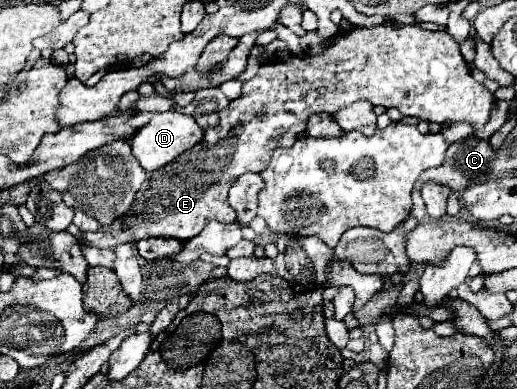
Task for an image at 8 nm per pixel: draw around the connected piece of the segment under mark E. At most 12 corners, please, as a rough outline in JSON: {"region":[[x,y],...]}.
{"region":[[355,28],[263,64],[101,250],[235,222],[227,190],[357,100],[483,130],[447,32]]}

